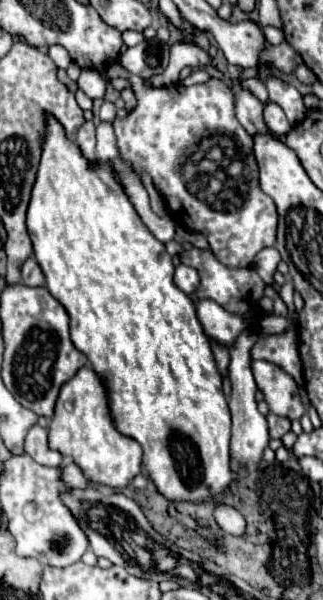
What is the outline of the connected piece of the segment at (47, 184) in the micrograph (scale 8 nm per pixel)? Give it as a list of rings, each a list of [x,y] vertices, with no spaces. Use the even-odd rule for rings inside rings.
[[[47,116],[47,138],[43,142],[43,154],[41,154],[41,164],[39,164],[39,178],[33,186],[31,192],[31,202],[27,210],[27,230],[33,242],[35,250],[35,260],[39,262],[45,278],[47,278],[47,290],[65,306],[67,314],[71,314],[71,340],[77,350],[81,350],[87,360],[91,362],[93,370],[97,376],[103,380],[105,390],[107,390],[107,400],[109,400],[109,410],[115,428],[127,436],[133,438],[141,444],[143,448],[143,464],[147,470],[149,480],[155,484],[157,492],[171,500],[171,502],[207,502],[215,498],[217,494],[223,494],[229,484],[239,480],[239,470],[231,470],[231,454],[229,454],[229,440],[231,440],[231,414],[229,406],[225,400],[225,394],[221,390],[221,374],[215,366],[215,358],[211,352],[211,344],[207,336],[203,334],[201,322],[197,320],[195,314],[195,304],[187,294],[183,294],[175,284],[173,284],[173,264],[171,256],[167,254],[165,246],[149,232],[149,228],[141,222],[139,214],[135,212],[133,204],[125,196],[121,184],[115,180],[113,170],[107,164],[99,164],[97,168],[89,168],[87,160],[79,154],[79,148],[65,136],[63,126],[55,122],[55,118]]]

